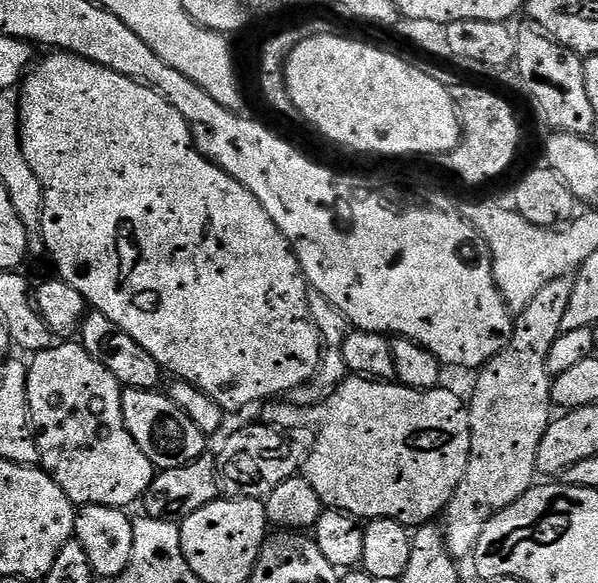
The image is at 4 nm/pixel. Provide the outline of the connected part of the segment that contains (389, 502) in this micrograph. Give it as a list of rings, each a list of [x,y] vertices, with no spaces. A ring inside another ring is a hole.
[[[351,374],[317,406],[295,407],[290,401],[267,402],[261,408],[261,422],[279,429],[310,426],[318,430],[318,440],[311,451],[309,448],[300,471],[316,491],[323,508],[345,511],[359,521],[396,519],[407,529],[417,529],[445,512],[456,493],[456,485],[460,485],[460,477],[464,477],[464,469],[468,469],[470,409],[463,396],[461,399],[456,392],[444,388],[439,385],[421,391],[397,381]]]

